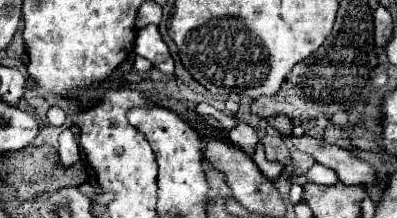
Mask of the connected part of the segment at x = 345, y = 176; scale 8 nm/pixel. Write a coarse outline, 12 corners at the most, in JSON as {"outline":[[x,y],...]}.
{"outline":[[292,136],[295,147],[333,168],[345,184],[371,184],[375,170],[349,150]]}

